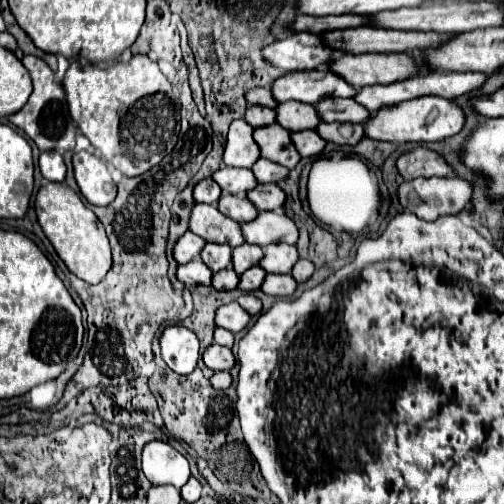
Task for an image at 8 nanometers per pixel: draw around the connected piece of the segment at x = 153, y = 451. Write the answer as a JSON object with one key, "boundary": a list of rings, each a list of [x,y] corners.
{"boundary":[[[151,441],[143,449],[143,473],[153,485],[173,485],[181,489],[189,477],[189,461],[167,441]]]}

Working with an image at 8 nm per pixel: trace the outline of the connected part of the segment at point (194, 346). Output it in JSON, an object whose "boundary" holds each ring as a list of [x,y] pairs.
{"boundary":[[[171,325],[161,335],[161,355],[171,371],[189,375],[199,363],[199,339],[183,325]]]}

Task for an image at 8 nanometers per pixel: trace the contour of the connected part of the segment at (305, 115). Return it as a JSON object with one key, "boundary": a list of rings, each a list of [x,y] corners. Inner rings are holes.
{"boundary":[[[285,101],[277,107],[277,123],[289,131],[303,131],[303,129],[315,129],[321,123],[321,117],[313,105],[305,105],[299,101]]]}

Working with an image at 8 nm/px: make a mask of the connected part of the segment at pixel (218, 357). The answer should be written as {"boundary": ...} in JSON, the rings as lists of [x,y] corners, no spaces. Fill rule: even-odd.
{"boundary":[[[213,343],[211,347],[205,349],[203,361],[213,371],[229,371],[235,365],[235,355],[229,347],[221,347],[221,345]]]}

